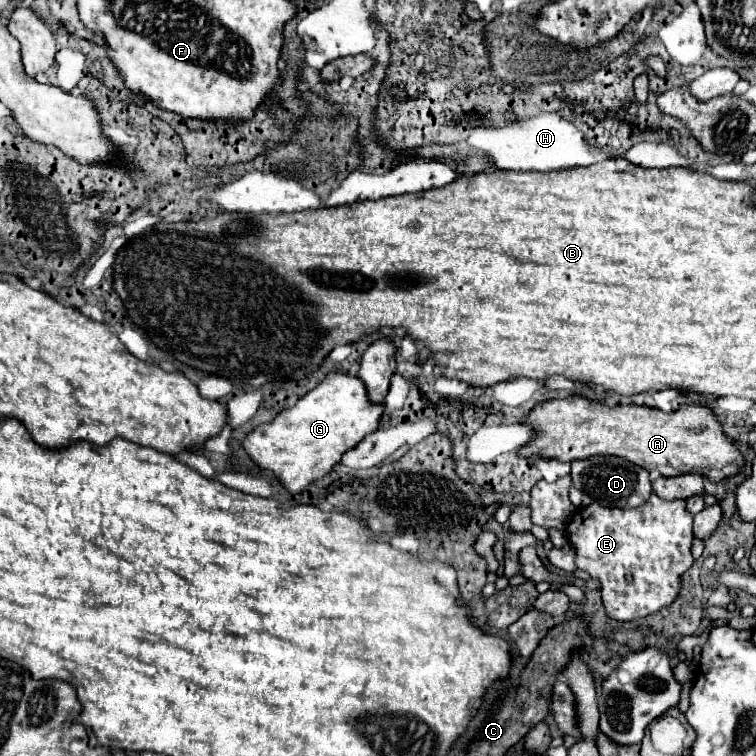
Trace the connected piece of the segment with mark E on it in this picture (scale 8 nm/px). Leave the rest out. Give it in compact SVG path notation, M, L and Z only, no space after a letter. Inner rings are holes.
M654 492L650 500L638 508L606 508L598 502L592 502L590 506L576 510L574 518L567 525L568 540L576 550L576 566L586 570L592 578L600 580L600 594L608 618L638 620L674 602L678 588L682 588L682 576L694 564L692 522L694 514L686 508L684 500L662 500ZM626 574L632 574L632 584L626 582Z

